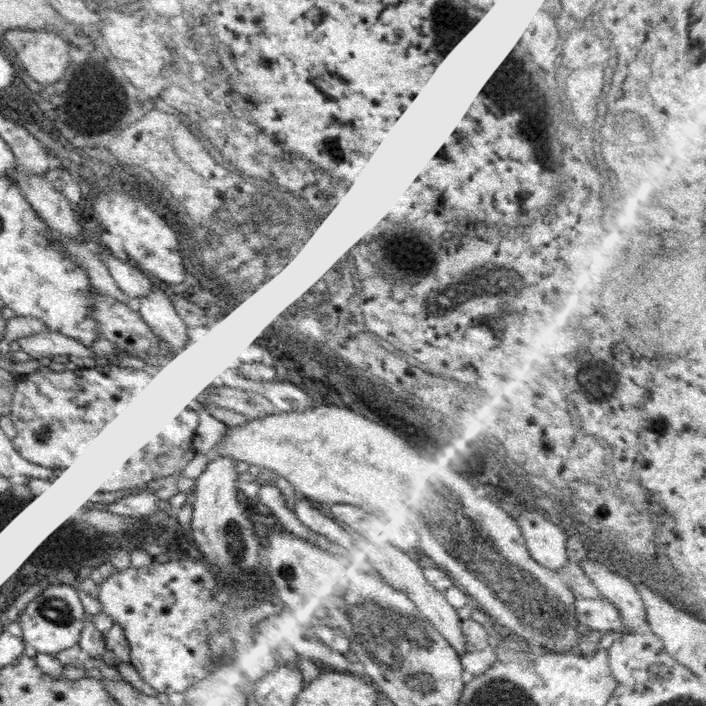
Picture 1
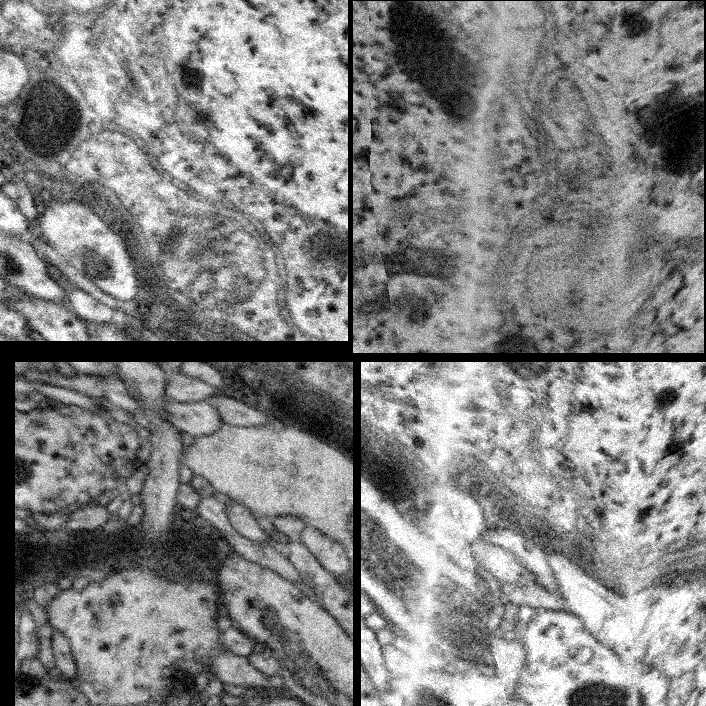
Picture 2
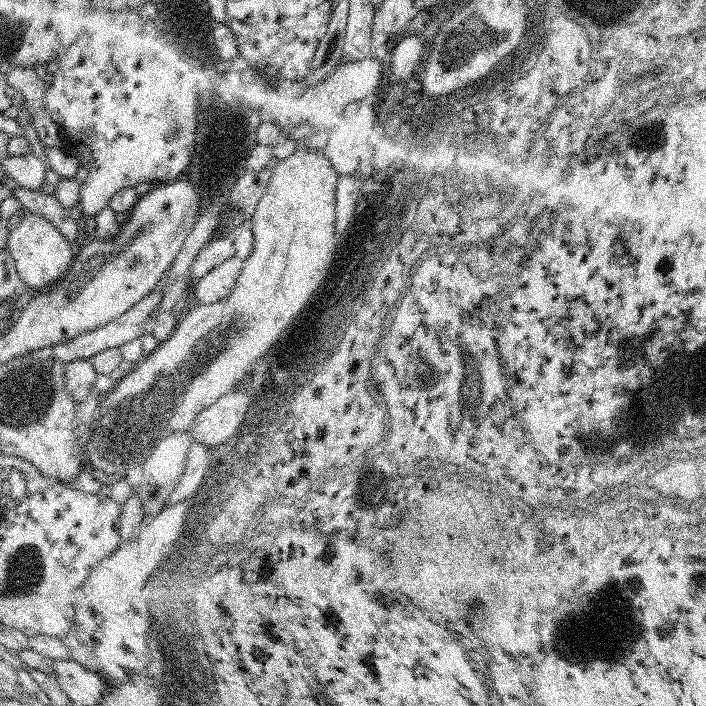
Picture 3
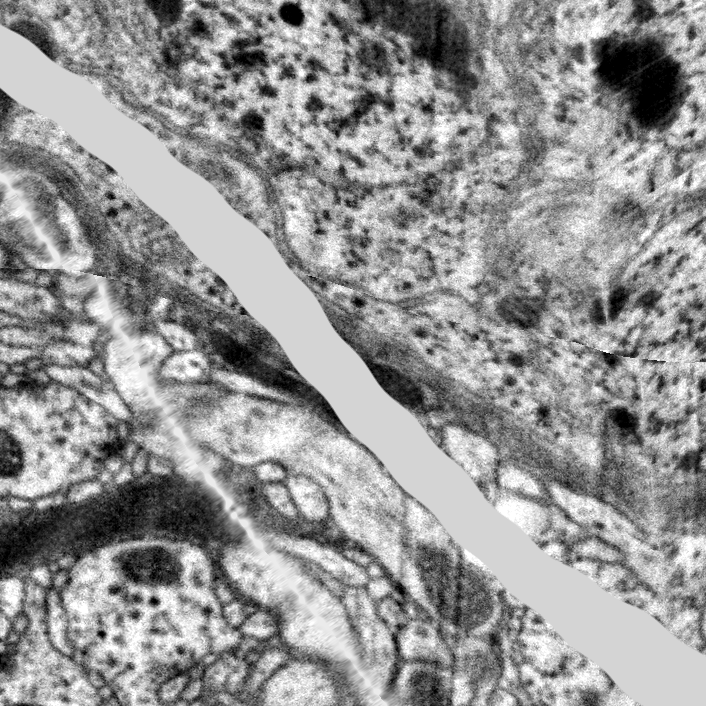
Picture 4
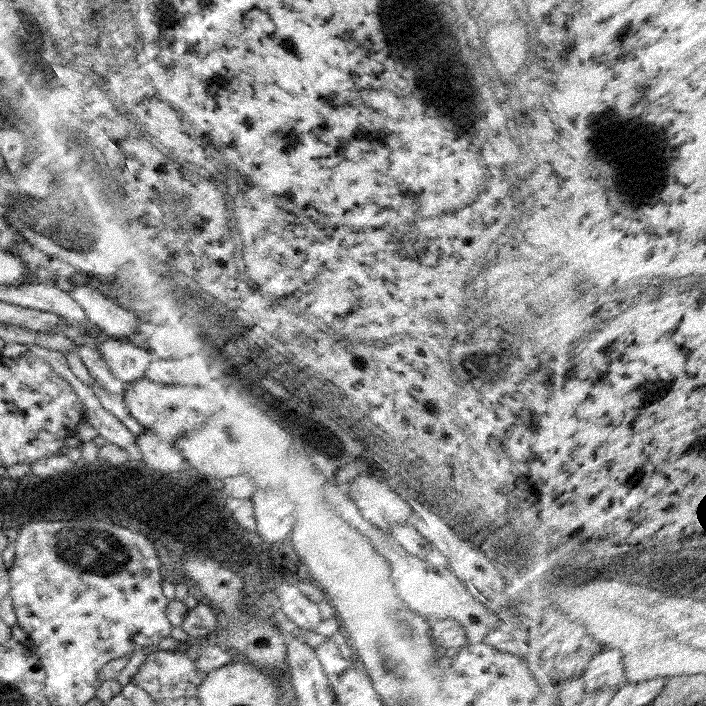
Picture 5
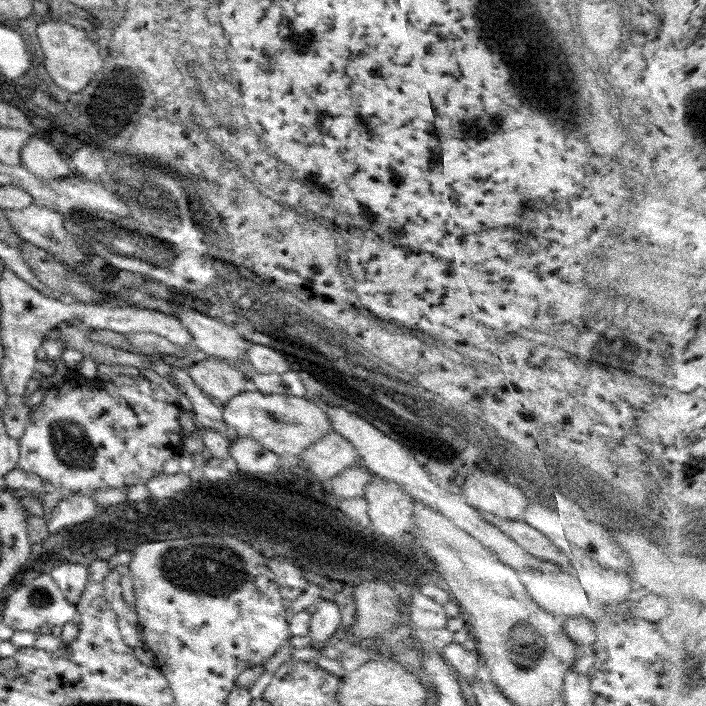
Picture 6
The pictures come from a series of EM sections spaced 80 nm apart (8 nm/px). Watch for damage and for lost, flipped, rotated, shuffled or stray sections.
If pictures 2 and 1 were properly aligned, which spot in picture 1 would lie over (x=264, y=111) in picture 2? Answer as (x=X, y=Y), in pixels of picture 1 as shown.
(x=309, y=89)

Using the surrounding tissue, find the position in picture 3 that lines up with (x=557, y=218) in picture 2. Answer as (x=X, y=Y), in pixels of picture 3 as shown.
(x=504, y=516)

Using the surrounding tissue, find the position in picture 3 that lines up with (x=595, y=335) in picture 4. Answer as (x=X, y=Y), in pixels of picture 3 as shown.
(x=347, y=574)

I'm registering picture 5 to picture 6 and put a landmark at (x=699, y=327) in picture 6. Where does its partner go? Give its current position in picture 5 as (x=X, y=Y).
(x=582, y=348)

